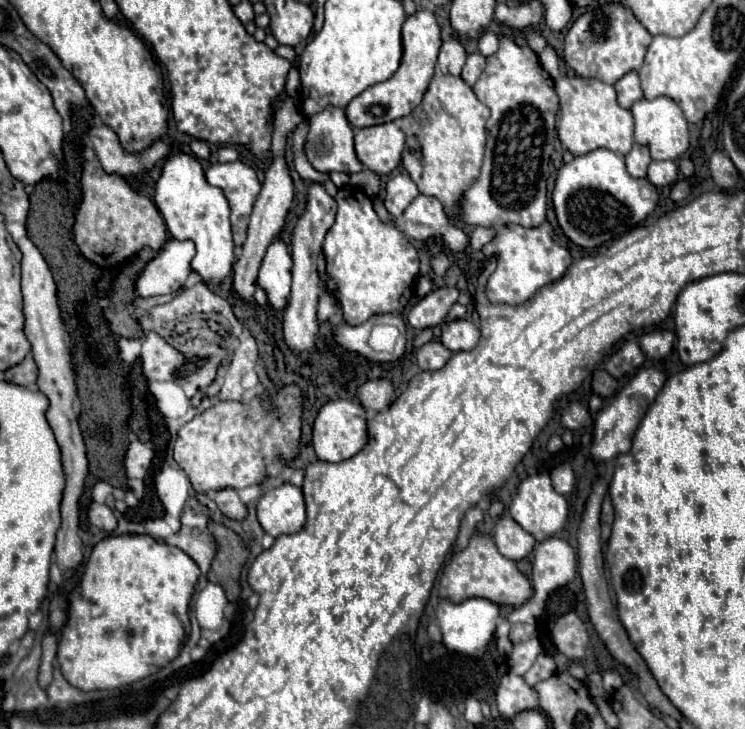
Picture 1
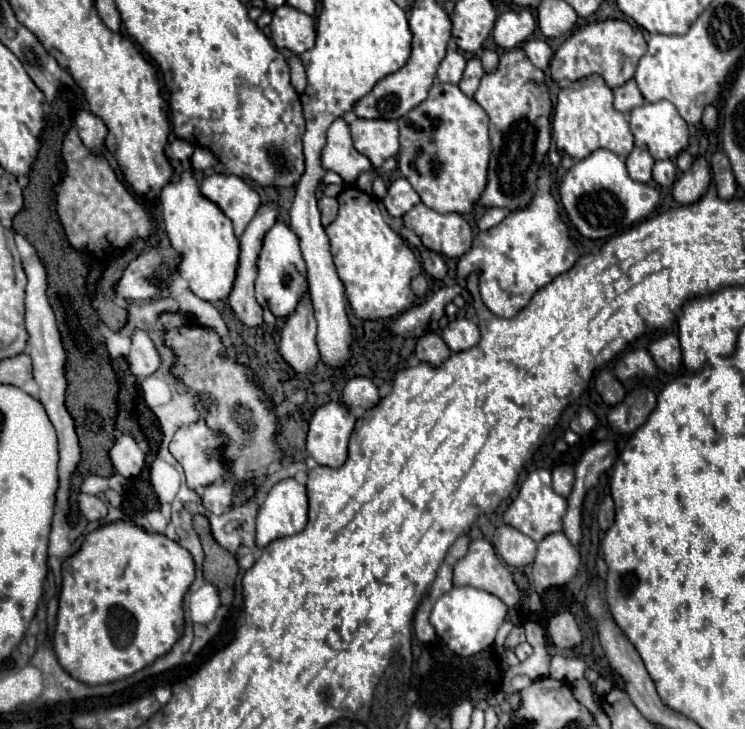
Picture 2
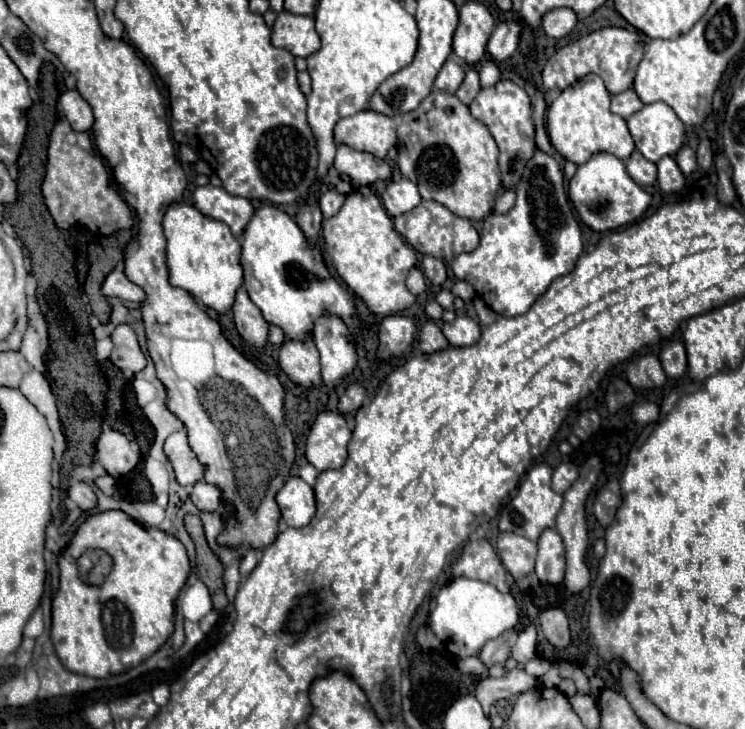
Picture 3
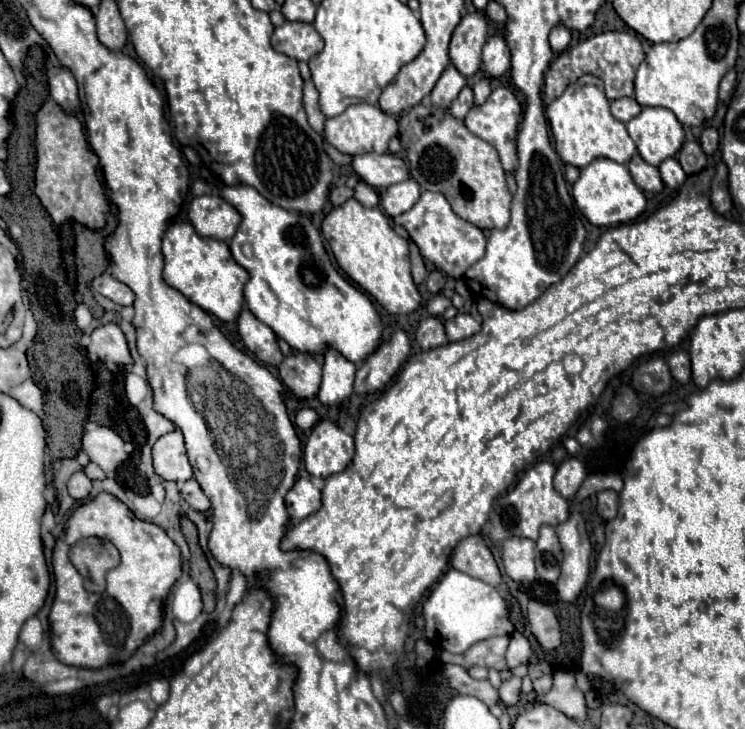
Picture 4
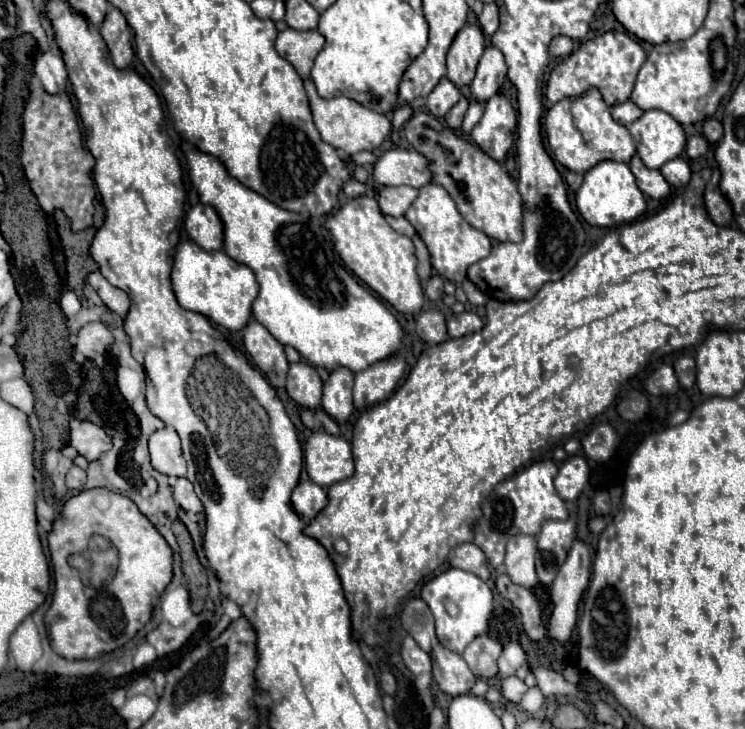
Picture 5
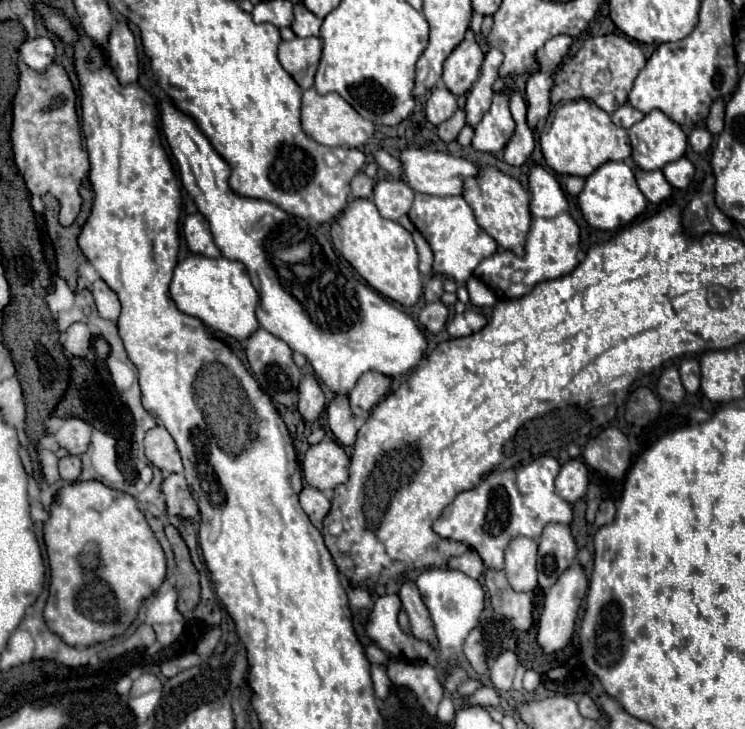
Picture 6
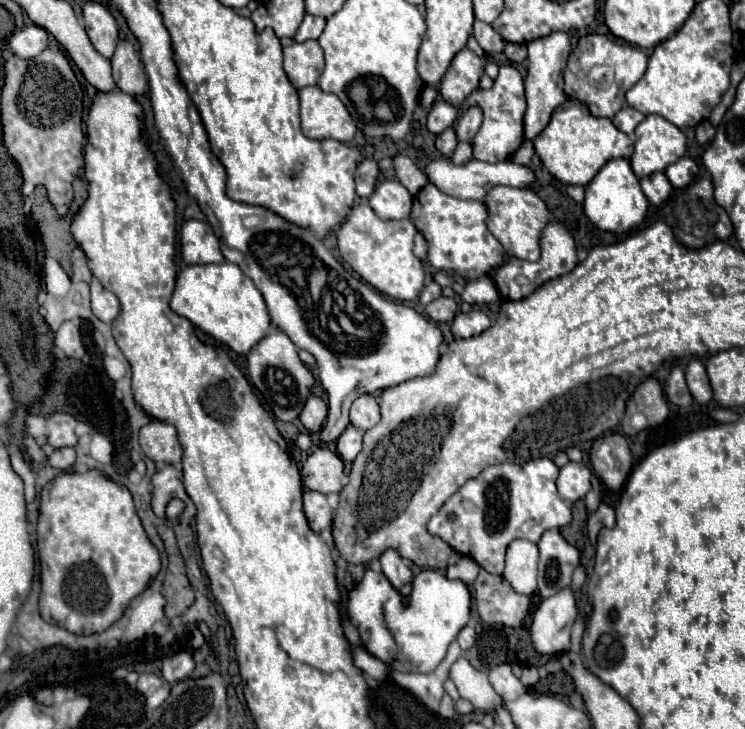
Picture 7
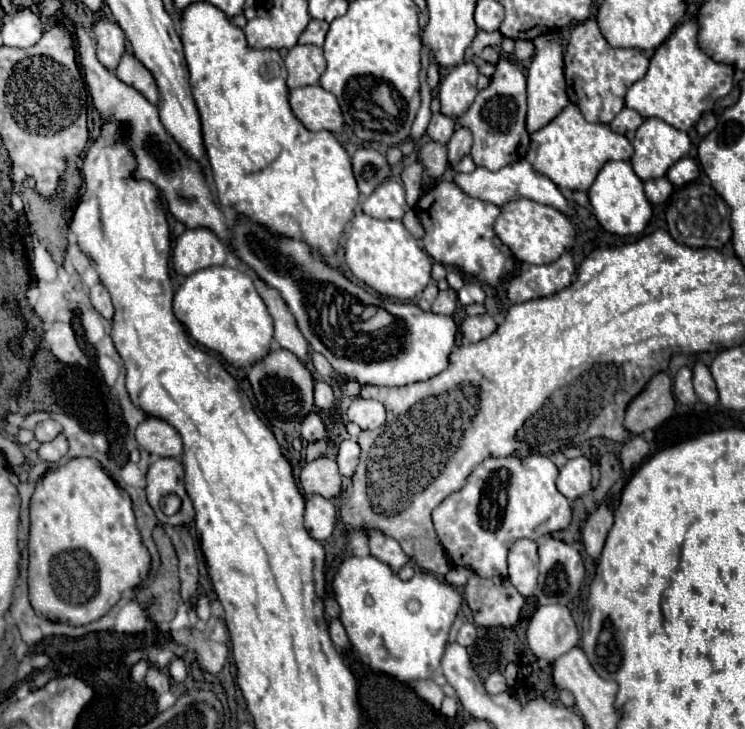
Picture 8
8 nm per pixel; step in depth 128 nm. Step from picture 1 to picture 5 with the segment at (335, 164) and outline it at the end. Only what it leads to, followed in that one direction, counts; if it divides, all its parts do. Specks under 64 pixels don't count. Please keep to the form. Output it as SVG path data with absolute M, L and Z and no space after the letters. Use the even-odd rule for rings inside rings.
M392 148L378 156L372 170L372 180L382 186L412 186L420 188L430 182L426 160L418 152Z

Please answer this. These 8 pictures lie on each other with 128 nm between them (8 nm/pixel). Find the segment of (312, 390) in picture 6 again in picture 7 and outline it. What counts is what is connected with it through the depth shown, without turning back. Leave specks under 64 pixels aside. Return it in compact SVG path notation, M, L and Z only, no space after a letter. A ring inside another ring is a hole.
M310 394L306 400L306 406L300 412L300 422L304 424L306 430L310 432L318 432L322 428L322 422L326 420L328 414L328 406L320 396Z

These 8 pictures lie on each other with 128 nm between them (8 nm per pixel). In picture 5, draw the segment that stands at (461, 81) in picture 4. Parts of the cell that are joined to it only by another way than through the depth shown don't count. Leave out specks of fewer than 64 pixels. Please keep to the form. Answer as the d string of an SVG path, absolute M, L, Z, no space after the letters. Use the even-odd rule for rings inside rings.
M442 78L438 82L438 86L432 90L432 94L426 100L426 106L430 110L430 114L434 114L436 118L442 118L460 98L460 90L456 88L456 84L450 78Z

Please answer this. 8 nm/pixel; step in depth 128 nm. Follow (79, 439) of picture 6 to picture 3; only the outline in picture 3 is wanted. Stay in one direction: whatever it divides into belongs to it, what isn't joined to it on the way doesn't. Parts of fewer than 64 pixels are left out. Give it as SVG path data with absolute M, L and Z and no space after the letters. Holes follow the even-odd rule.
M102 426L102 434L96 444L96 460L108 470L112 478L120 478L136 468L140 454L132 450L130 440L122 432Z

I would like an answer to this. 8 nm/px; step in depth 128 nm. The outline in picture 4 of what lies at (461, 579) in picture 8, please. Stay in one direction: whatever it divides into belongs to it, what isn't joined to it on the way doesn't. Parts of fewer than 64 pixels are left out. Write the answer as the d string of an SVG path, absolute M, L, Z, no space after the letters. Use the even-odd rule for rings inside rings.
M480 534L464 538L454 548L450 564L452 564L452 568L456 568L472 578L484 580L486 584L500 586L500 582L502 582L496 560Z

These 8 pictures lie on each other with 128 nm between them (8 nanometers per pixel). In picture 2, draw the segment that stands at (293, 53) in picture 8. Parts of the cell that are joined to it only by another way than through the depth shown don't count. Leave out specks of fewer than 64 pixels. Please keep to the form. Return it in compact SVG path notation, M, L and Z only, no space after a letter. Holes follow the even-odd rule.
M288 4L274 10L270 30L272 30L272 42L278 48L286 48L294 54L306 52L308 48L312 48L316 40L314 18Z

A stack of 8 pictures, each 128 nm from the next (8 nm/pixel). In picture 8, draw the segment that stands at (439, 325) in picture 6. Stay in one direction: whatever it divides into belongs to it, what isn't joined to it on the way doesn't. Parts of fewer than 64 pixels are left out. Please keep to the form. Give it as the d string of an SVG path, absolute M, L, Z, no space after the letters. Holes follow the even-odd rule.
M444 290L444 292L438 292L438 298L434 300L432 304L432 312L434 314L444 314L444 316L452 316L458 308L458 296L456 296L456 290Z

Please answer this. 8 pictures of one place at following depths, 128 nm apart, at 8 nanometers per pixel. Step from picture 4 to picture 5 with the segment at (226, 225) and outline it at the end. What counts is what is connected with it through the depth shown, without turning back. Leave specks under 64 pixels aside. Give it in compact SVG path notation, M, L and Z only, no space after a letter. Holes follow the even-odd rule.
M196 204L186 214L186 232L202 248L222 248L224 244L224 224L218 212L208 204Z

